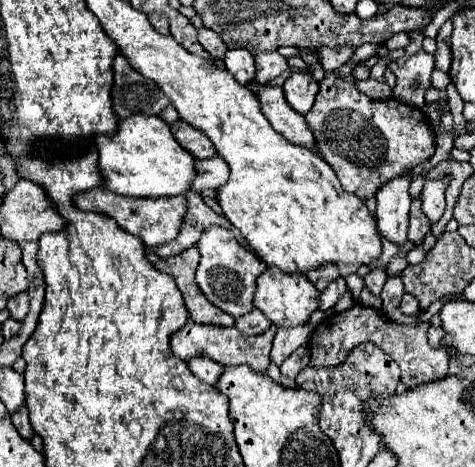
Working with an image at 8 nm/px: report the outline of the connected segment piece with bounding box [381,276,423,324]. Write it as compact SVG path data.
M391 276L387 278L385 286L383 286L383 292L381 292L381 300L383 300L383 308L390 320L399 324L417 324L417 318L421 314L419 309L415 314L406 316L401 313L399 308L399 298L403 296L403 282L399 276Z

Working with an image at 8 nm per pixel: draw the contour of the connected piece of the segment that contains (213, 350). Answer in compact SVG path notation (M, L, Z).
M189 320L187 326L183 326L179 332L175 332L171 336L171 352L185 362L191 358L197 358L197 356L205 356L205 358L219 362L221 366L245 364L251 370L255 370L257 374L265 374L271 364L269 352L271 352L271 342L273 342L275 332L277 332L277 326L271 326L267 332L263 332L259 336L243 336L243 334L239 334L239 330L235 330L235 326L231 326L231 328L205 326L205 324L195 324Z

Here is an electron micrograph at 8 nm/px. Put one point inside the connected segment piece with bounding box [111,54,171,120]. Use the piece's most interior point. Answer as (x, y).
(132, 93)

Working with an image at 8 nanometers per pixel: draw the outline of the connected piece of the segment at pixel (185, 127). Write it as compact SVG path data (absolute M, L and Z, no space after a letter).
M183 120L173 122L173 124L171 124L171 132L173 132L173 136L177 138L177 142L179 142L185 150L189 150L197 160L211 158L211 156L217 154L213 142L211 142L205 134L201 134L197 128L193 128L191 124L187 124L187 122L183 122Z

